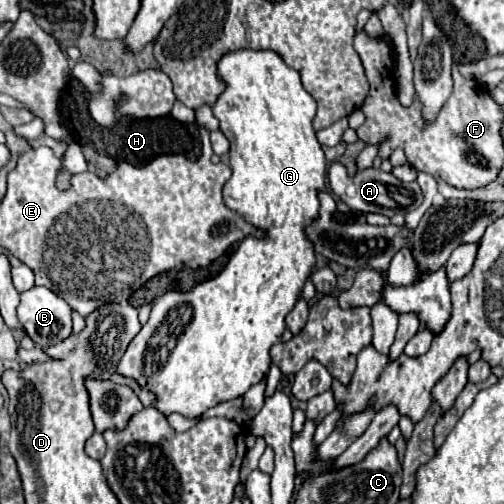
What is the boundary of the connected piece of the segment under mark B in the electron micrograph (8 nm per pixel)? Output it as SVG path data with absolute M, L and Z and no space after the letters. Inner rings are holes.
M33 286L21 294L19 322L27 336L41 348L59 344L71 336L71 306L49 288Z

